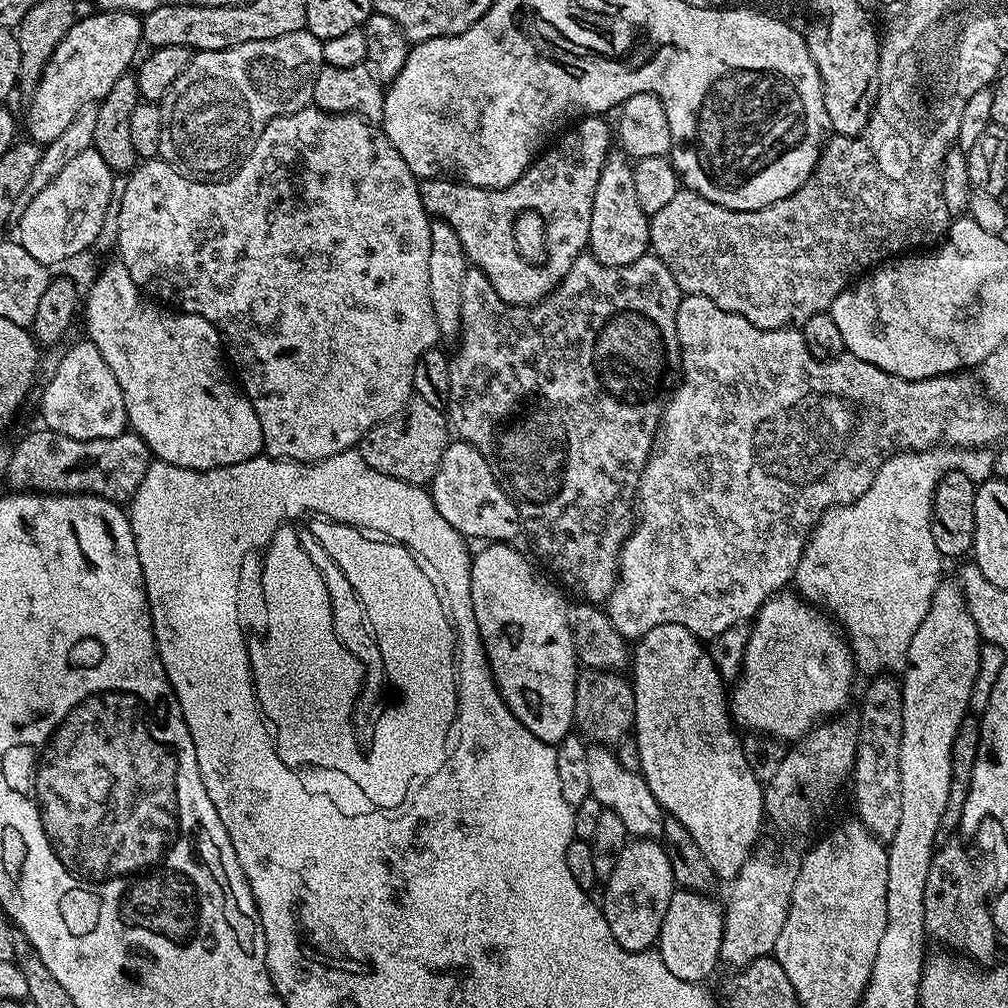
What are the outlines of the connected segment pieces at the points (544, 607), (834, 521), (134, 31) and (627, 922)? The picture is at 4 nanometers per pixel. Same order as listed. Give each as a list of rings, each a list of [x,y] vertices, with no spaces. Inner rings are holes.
[[[492,542],[472,556],[470,598],[474,602],[474,618],[492,677],[506,706],[514,718],[534,734],[534,738],[542,738],[542,742],[556,746],[573,731],[576,718],[574,694],[578,657],[568,617],[570,600],[560,593],[558,585],[551,584],[518,549],[512,547],[516,546],[508,542]]]
[[[951,446],[926,448],[923,452],[898,452],[881,466],[870,490],[866,490],[866,494],[862,494],[862,498],[858,498],[853,504],[842,504],[838,508],[828,509],[813,528],[812,537],[808,539],[808,545],[804,547],[804,553],[796,567],[794,585],[796,584],[797,589],[795,588],[795,591],[807,603],[813,606],[822,606],[823,611],[830,614],[831,619],[839,625],[852,650],[854,668],[857,673],[865,672],[865,677],[868,678],[875,678],[881,674],[903,673],[908,663],[910,642],[914,642],[914,633],[918,631],[918,626],[922,626],[922,618],[926,618],[936,588],[942,583],[942,576],[940,576],[942,557],[938,546],[934,546],[934,534],[932,533],[932,495],[934,490],[941,478],[948,472],[961,472],[966,474],[966,478],[977,482],[993,479],[992,457],[993,453],[987,448],[954,448]]]
[[[96,10],[93,16],[81,15],[76,24],[70,26],[70,34],[58,42],[58,50],[54,50],[50,62],[46,62],[46,70],[38,86],[30,93],[29,100],[32,101],[28,104],[27,139],[35,140],[41,146],[54,142],[54,138],[58,138],[58,134],[62,134],[74,118],[78,118],[78,110],[82,110],[82,106],[99,105],[104,96],[110,94],[110,86],[114,86],[114,82],[133,67],[139,48],[142,48],[142,20],[137,13]]]
[[[629,839],[614,866],[614,874],[610,874],[610,878],[603,885],[603,888],[604,900],[602,899],[602,907],[604,917],[610,926],[610,934],[614,934],[614,942],[618,942],[618,946],[622,946],[622,950],[630,950],[631,952],[649,951],[659,941],[662,918],[666,918],[670,898],[678,888],[665,845],[660,840]]]

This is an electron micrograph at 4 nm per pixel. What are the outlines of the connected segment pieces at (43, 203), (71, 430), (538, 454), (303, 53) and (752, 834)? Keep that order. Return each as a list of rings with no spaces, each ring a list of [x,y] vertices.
[[[93,147],[87,148],[74,162],[66,162],[66,170],[46,186],[46,190],[41,190],[38,198],[26,206],[26,214],[18,222],[20,235],[18,235],[19,244],[21,244],[31,257],[36,258],[38,262],[47,266],[60,264],[63,260],[72,260],[79,252],[84,252],[100,236],[100,231],[104,228],[104,219],[109,219],[110,208],[108,212],[108,203],[113,203],[114,192],[112,196],[112,180],[114,173],[106,162],[102,162],[102,154],[98,154]]]
[[[81,338],[73,348],[66,349],[64,357],[57,362],[56,369],[53,370],[52,377],[49,378],[48,385],[44,388],[44,397],[40,400],[40,412],[44,415],[43,427],[79,440],[114,438],[121,436],[128,428],[128,415],[122,398],[122,386],[118,386],[118,378],[114,378],[114,370],[106,366],[106,358],[98,354],[98,346],[94,346],[87,338]]]
[[[582,254],[574,262],[574,266],[566,274],[566,278],[559,286],[552,291],[545,300],[531,306],[523,304],[507,304],[502,302],[502,298],[498,298],[498,290],[494,290],[494,286],[490,286],[490,278],[486,278],[486,274],[482,274],[482,270],[474,267],[468,267],[466,270],[465,283],[462,285],[462,322],[460,323],[460,335],[458,343],[455,345],[456,353],[453,351],[450,356],[450,402],[446,409],[446,415],[451,428],[459,439],[466,441],[470,446],[474,446],[474,450],[478,450],[478,454],[482,454],[482,458],[486,458],[486,462],[490,466],[490,470],[496,475],[496,480],[502,486],[502,490],[508,494],[514,502],[514,506],[520,515],[520,523],[523,531],[528,532],[528,536],[532,539],[532,544],[536,547],[536,552],[557,572],[560,576],[565,576],[578,591],[581,592],[583,599],[587,603],[597,606],[603,605],[608,599],[608,595],[614,590],[616,578],[620,575],[620,551],[628,538],[630,529],[634,524],[634,501],[636,498],[636,488],[640,485],[640,473],[643,472],[648,457],[652,455],[652,446],[656,443],[656,433],[660,431],[660,420],[664,416],[664,405],[669,396],[672,395],[679,379],[680,379],[680,347],[678,346],[678,306],[682,299],[682,293],[678,282],[674,282],[674,274],[670,274],[670,270],[666,270],[666,266],[654,254],[646,254],[642,258],[638,258],[638,262],[630,262],[630,266],[606,266],[602,262],[598,262],[591,254]]]
[[[305,30],[282,34],[282,38],[242,42],[226,50],[196,52],[186,70],[174,78],[174,86],[166,90],[160,104],[162,146],[159,159],[173,164],[185,174],[195,174],[200,178],[216,178],[239,168],[244,157],[255,146],[262,130],[266,130],[274,118],[294,114],[312,104],[314,82],[318,82],[318,74],[326,67],[323,45],[323,40]]]
[[[677,624],[654,626],[654,630],[650,630],[645,636],[639,637],[637,644],[640,645],[637,648],[635,645],[634,655],[630,660],[630,673],[632,672],[630,683],[634,690],[634,735],[638,746],[638,758],[642,758],[639,773],[643,776],[646,786],[650,786],[650,794],[654,794],[654,798],[659,802],[665,813],[677,819],[690,832],[691,837],[694,838],[699,849],[702,850],[706,862],[710,864],[710,870],[713,871],[717,881],[730,882],[740,873],[742,866],[757,847],[756,839],[760,836],[760,827],[766,824],[766,813],[764,811],[765,785],[754,776],[749,763],[746,762],[746,757],[741,748],[741,737],[736,736],[737,729],[734,727],[726,688],[724,692],[724,680],[720,677],[720,672],[716,669],[711,654],[704,649],[707,647],[702,643],[700,637],[694,635],[690,630],[686,630],[686,626],[678,626]]]

